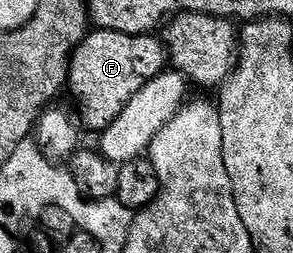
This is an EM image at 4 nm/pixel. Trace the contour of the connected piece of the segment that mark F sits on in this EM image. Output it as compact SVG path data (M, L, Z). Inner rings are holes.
M96 29L89 32L84 42L74 50L68 62L67 92L72 92L76 105L80 108L79 120L83 128L103 131L126 111L126 103L150 83L169 64L163 40L159 36L122 35L122 31Z

